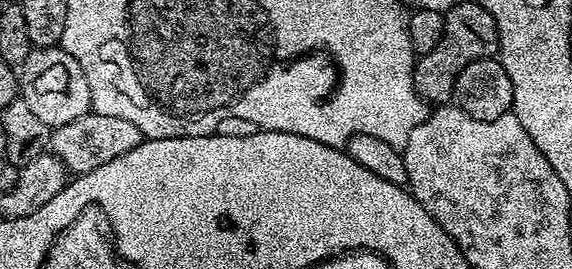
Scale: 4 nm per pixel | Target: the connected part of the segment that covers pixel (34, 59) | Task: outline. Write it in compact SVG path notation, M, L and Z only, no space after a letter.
M60 45L38 46L30 52L27 60L19 67L21 92L19 97L27 100L31 112L43 120L50 128L70 124L91 110L91 88L87 84L87 76L83 76L83 68L75 56L62 50Z

